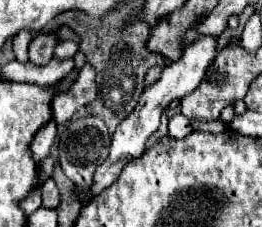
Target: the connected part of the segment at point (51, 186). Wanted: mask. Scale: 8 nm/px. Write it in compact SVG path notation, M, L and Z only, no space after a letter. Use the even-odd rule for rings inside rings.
M47 180L43 186L43 208L51 208L51 210L57 210L59 204L61 204L61 196L59 196L59 190L57 190L57 184L53 180Z

